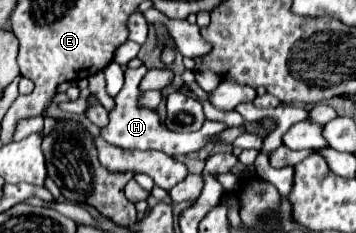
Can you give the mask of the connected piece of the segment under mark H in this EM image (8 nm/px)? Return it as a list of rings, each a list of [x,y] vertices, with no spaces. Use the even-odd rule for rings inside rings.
[[[126,67],[126,83],[120,90],[120,93],[114,97],[114,109],[110,111],[110,121],[106,127],[100,129],[100,135],[110,143],[110,145],[116,145],[116,147],[122,147],[122,149],[158,149],[158,151],[166,151],[168,155],[172,157],[178,157],[178,155],[186,155],[186,153],[192,153],[192,151],[198,151],[202,149],[210,137],[214,137],[216,133],[224,131],[226,129],[226,123],[218,123],[218,121],[208,121],[208,129],[200,129],[196,133],[174,133],[166,127],[166,123],[160,121],[160,115],[156,109],[148,109],[148,107],[142,107],[140,105],[140,97],[142,97],[142,91],[140,91],[140,81],[144,79],[146,75],[146,67],[138,67],[138,69],[130,69]]]

